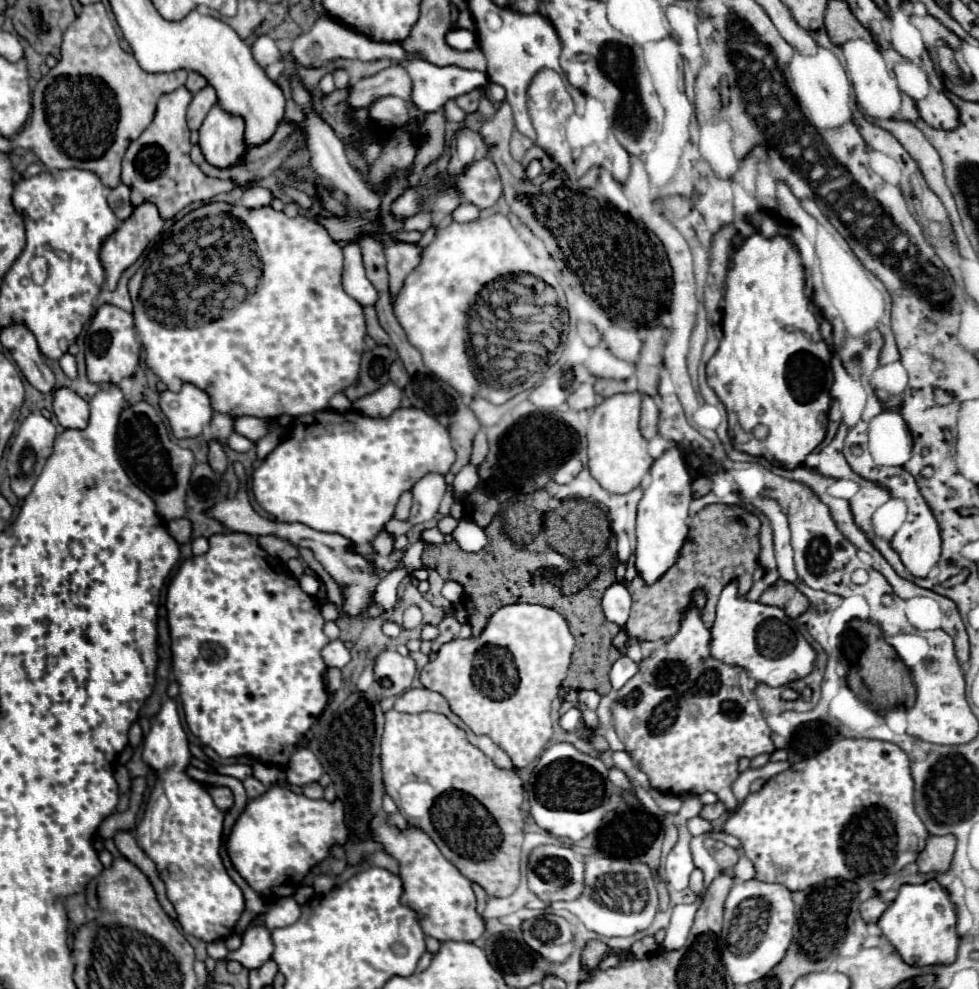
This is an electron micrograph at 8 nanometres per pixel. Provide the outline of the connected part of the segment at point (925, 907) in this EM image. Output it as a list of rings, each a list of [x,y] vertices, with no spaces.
[[[931,880],[927,884],[905,884],[899,888],[895,902],[879,918],[877,926],[883,936],[893,944],[899,956],[909,962],[909,966],[933,966],[933,964],[951,964],[957,954],[959,936],[955,932],[955,906],[949,900],[949,894]]]

